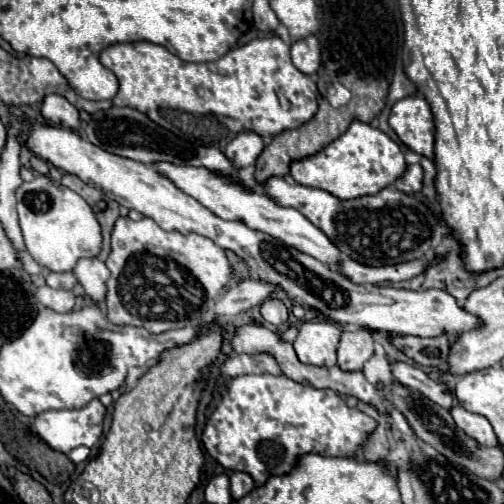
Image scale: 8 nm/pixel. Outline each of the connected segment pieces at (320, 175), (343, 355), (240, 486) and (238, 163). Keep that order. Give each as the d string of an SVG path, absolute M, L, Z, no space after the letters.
M354 120L340 138L330 142L318 154L294 162L290 174L302 186L320 188L340 200L350 200L380 192L382 188L402 178L404 170L406 160L400 146L394 140L390 140L382 130L372 128L370 124L364 124L360 120Z
M366 328L342 332L338 344L338 366L342 370L362 370L362 364L374 354L374 340Z
M232 472L232 476L230 476L230 492L232 492L234 500L246 496L252 488L254 488L254 480L252 480L250 474L246 474L246 472Z
M240 132L224 150L226 158L236 166L236 168L246 168L256 162L260 152L264 150L264 140L262 136L254 132Z

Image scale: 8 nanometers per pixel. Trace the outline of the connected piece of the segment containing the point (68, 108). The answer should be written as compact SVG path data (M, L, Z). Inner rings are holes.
M50 94L44 98L42 116L48 124L54 124L54 126L66 126L72 130L78 130L80 126L78 110L64 96L58 96L58 94Z

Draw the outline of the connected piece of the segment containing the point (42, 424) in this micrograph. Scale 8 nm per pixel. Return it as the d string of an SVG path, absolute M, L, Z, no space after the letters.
M92 400L80 410L46 410L36 416L34 430L54 450L70 452L78 446L92 448L102 436L104 406Z

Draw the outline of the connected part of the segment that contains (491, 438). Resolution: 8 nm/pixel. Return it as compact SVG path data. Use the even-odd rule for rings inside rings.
M454 406L450 410L450 414L452 414L456 426L462 428L470 438L474 438L476 442L480 442L482 446L496 446L498 444L496 434L494 434L490 422L484 416L468 412L462 406Z

